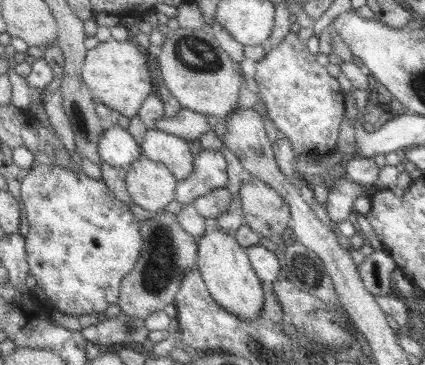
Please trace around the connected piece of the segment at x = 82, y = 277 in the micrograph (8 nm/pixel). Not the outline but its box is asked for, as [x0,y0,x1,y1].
[21,166,143,317]

